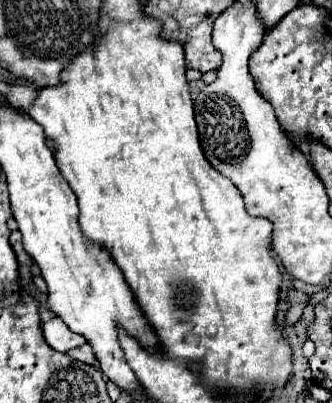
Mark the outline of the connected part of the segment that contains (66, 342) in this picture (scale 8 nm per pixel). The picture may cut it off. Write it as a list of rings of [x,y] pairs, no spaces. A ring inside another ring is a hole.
[[[54,317],[50,321],[46,321],[42,325],[42,331],[44,331],[44,337],[48,341],[48,345],[60,353],[68,353],[80,345],[86,343],[86,339],[78,333],[72,333],[68,329],[68,325],[60,319],[60,317]]]

